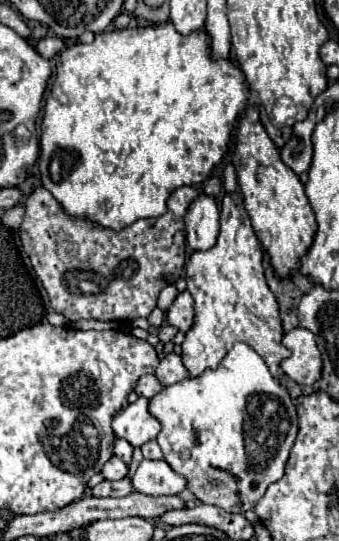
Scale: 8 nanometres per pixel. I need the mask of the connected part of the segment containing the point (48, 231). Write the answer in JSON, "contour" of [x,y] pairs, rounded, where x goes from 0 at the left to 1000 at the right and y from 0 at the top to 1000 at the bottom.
{"contour":[[[130,346],[100,349],[77,375],[71,423],[88,412],[88,427],[53,427],[71,464],[83,468],[112,516],[147,545],[153,567],[206,593],[236,590],[295,590],[295,593],[389,593],[407,586],[437,586],[460,567],[466,542],[478,527],[519,519],[543,508],[549,482],[549,434],[543,434],[543,397],[555,379],[584,364],[572,346],[525,346],[490,372],[496,390],[460,405],[413,405],[360,427],[307,423],[265,405],[206,401],[183,390],[183,379]]]}

